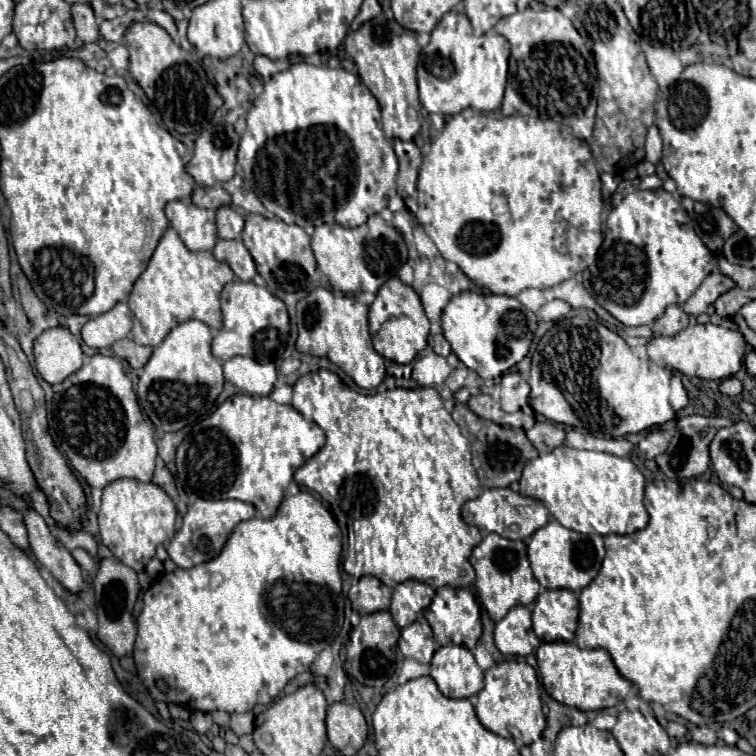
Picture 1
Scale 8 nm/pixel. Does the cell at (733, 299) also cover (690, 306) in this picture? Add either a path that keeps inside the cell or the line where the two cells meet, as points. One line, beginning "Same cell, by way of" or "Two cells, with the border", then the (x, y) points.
Two cells, with the border (712, 306), (713, 303), (718, 299), (718, 296), (721, 296), (724, 292), (728, 292), (728, 290), (732, 290), (732, 288), (736, 287)

